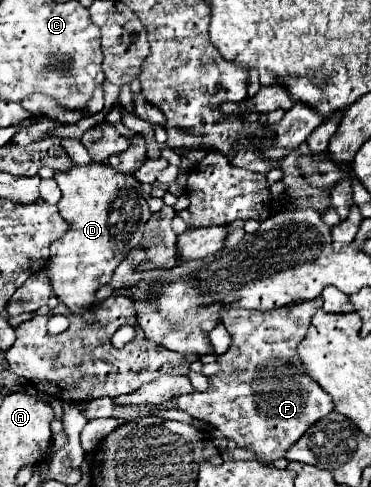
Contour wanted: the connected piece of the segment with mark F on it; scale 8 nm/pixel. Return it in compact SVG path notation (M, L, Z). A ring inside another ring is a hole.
M316 298L314 302L298 302L294 306L282 306L278 310L242 310L238 306L222 306L220 316L222 324L232 336L232 344L226 354L218 356L218 362L222 362L222 370L218 376L210 378L210 390L206 392L192 392L192 394L182 394L174 396L172 400L164 402L162 406L118 406L114 398L96 398L86 404L86 416L92 418L118 418L118 420L138 420L142 416L148 416L156 410L170 410L178 408L188 412L190 416L210 422L214 428L218 428L226 438L234 440L238 448L248 448L256 454L256 462L260 464L272 464L278 458L286 458L286 450L302 438L302 434L320 418L330 414L334 410L334 404L330 396L304 374L304 368L300 364L296 346L302 342L306 336L306 330L310 326L310 320L314 312L322 306L322 298Z

